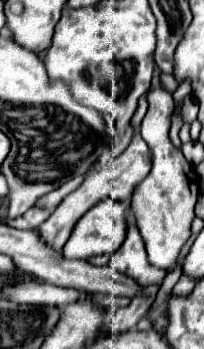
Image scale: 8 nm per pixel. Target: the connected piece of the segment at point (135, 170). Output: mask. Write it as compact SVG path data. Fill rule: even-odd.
M136 133L136 135L132 137L130 145L128 145L114 161L110 161L110 163L108 163L106 167L102 167L98 173L88 175L88 177L82 181L82 185L80 185L76 191L72 191L72 193L54 209L54 213L40 225L40 229L38 229L40 237L42 237L48 245L52 245L56 251L60 251L62 245L66 243L66 239L70 237L70 231L74 229L74 225L78 223L78 219L80 219L88 209L92 209L96 203L100 203L100 199L106 199L106 197L112 197L112 199L116 199L116 201L128 201L128 199L132 197L134 187L138 187L138 183L142 183L142 181L148 177L148 171L152 169L150 165L152 165L152 155L150 155L150 151L148 151L148 145L144 143L142 135Z

